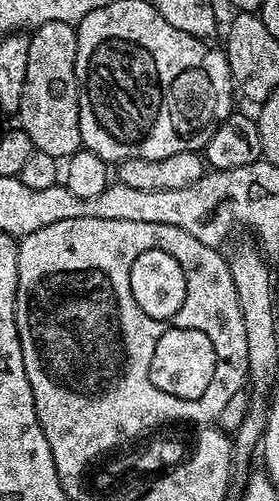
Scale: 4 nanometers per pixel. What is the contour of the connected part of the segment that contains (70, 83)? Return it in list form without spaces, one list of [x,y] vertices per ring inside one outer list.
[[[61,21],[42,23],[31,30],[28,42],[30,55],[26,55],[26,83],[22,87],[18,128],[30,135],[30,143],[34,143],[37,153],[67,159],[82,148],[80,85],[76,81],[76,25]]]

